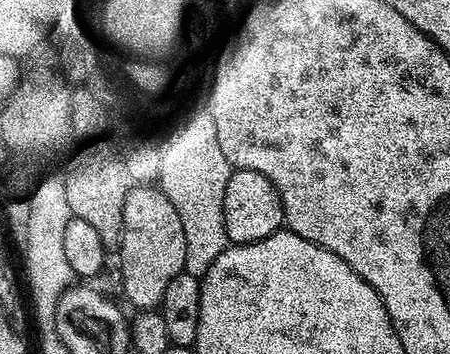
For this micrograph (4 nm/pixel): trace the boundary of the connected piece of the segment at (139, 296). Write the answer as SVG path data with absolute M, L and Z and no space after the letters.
M133 185L126 196L124 209L124 236L118 247L120 253L120 274L124 277L124 294L140 312L152 312L163 303L167 290L180 274L185 273L184 265L188 249L186 248L186 232L182 228L182 216L170 204L163 191L154 186Z

